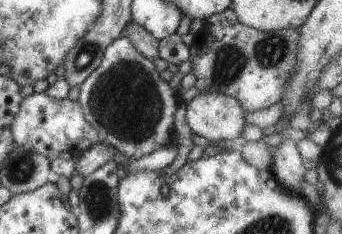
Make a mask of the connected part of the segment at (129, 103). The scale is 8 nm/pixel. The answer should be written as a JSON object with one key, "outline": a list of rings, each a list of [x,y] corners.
{"outline":[[[122,35],[105,49],[102,61],[79,85],[80,102],[86,121],[99,133],[102,141],[114,146],[128,158],[140,159],[165,150],[174,137],[174,114],[181,104],[175,91],[160,76],[154,62],[148,59]]]}

